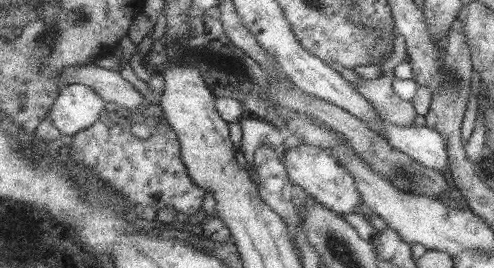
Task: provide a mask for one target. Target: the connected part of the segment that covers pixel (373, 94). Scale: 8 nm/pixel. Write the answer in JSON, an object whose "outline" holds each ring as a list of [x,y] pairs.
{"outline":[[[382,76],[375,80],[361,80],[353,83],[369,102],[377,107],[381,117],[399,127],[413,127],[417,124],[417,110],[413,102],[401,99],[394,88],[394,78]]]}

